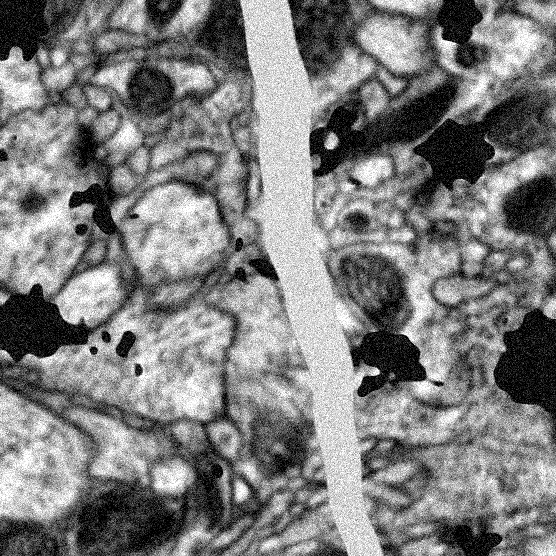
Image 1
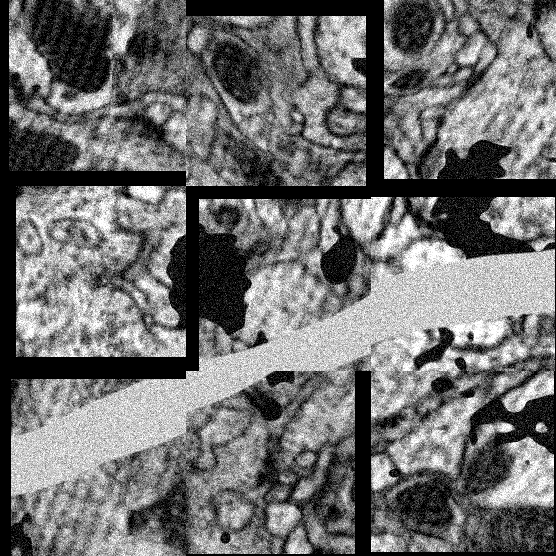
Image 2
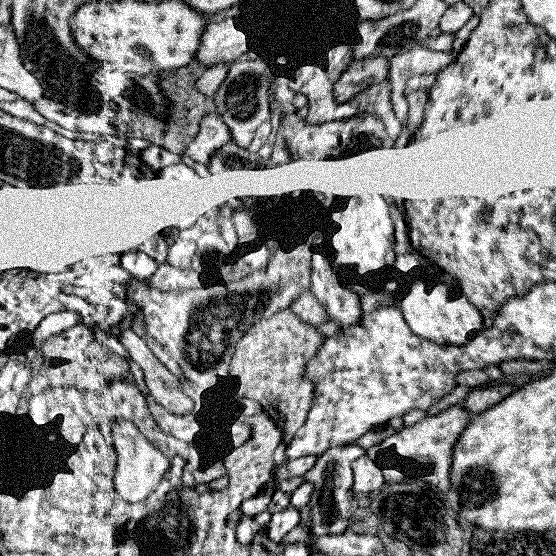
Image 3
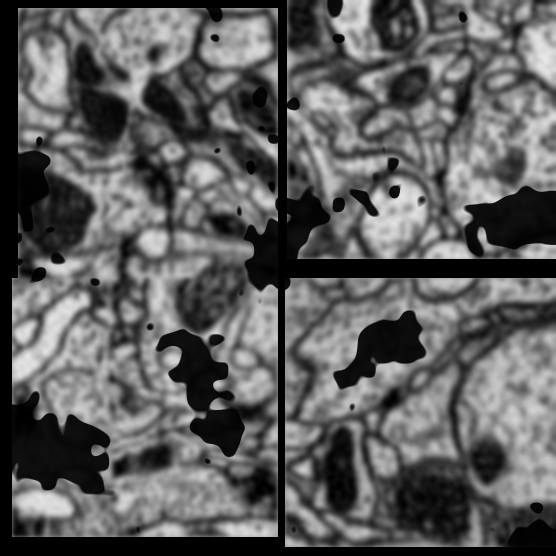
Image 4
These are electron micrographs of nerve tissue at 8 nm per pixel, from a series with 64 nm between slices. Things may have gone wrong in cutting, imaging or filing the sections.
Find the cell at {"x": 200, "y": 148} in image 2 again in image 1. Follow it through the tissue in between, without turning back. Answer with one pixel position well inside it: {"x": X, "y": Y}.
{"x": 374, "y": 100}

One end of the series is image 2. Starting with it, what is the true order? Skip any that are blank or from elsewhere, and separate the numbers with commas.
2, 3, 4, 1

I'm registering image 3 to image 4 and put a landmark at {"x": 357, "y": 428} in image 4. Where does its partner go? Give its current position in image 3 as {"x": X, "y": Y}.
{"x": 345, "y": 452}

